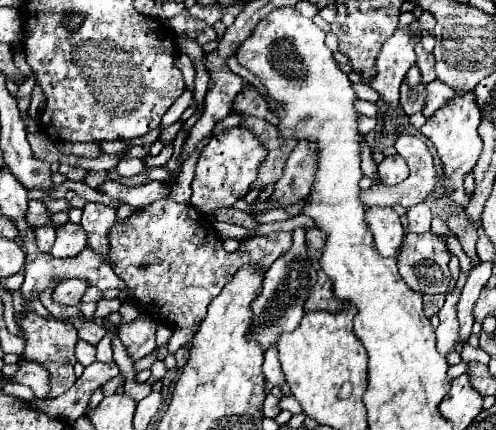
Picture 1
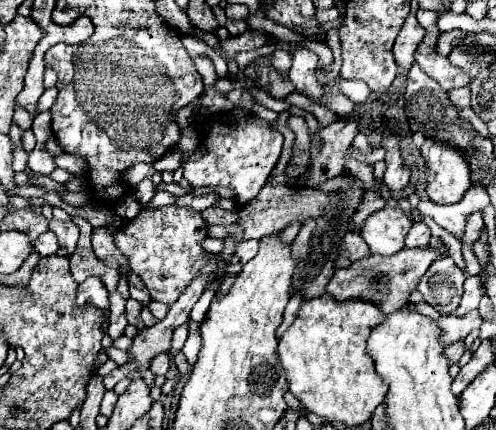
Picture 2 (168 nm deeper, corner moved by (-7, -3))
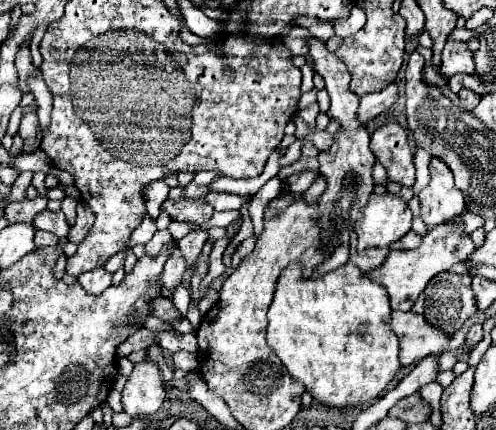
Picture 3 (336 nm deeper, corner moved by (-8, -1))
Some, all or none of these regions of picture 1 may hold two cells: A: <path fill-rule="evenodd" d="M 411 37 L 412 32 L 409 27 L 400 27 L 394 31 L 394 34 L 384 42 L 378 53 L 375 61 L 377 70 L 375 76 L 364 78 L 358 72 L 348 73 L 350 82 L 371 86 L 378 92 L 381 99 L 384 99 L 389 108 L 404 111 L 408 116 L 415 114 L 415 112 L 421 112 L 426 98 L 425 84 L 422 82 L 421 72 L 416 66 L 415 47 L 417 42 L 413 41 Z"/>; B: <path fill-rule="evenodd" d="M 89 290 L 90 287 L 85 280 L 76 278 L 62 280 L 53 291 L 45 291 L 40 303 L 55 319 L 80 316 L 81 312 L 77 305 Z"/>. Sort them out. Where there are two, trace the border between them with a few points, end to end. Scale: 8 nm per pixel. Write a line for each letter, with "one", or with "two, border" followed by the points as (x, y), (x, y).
A: two, border (415, 65), (406, 72), (399, 85), (398, 101), (400, 109)
B: two, border (52, 291), (50, 296), (56, 303), (65, 306), (76, 306)

